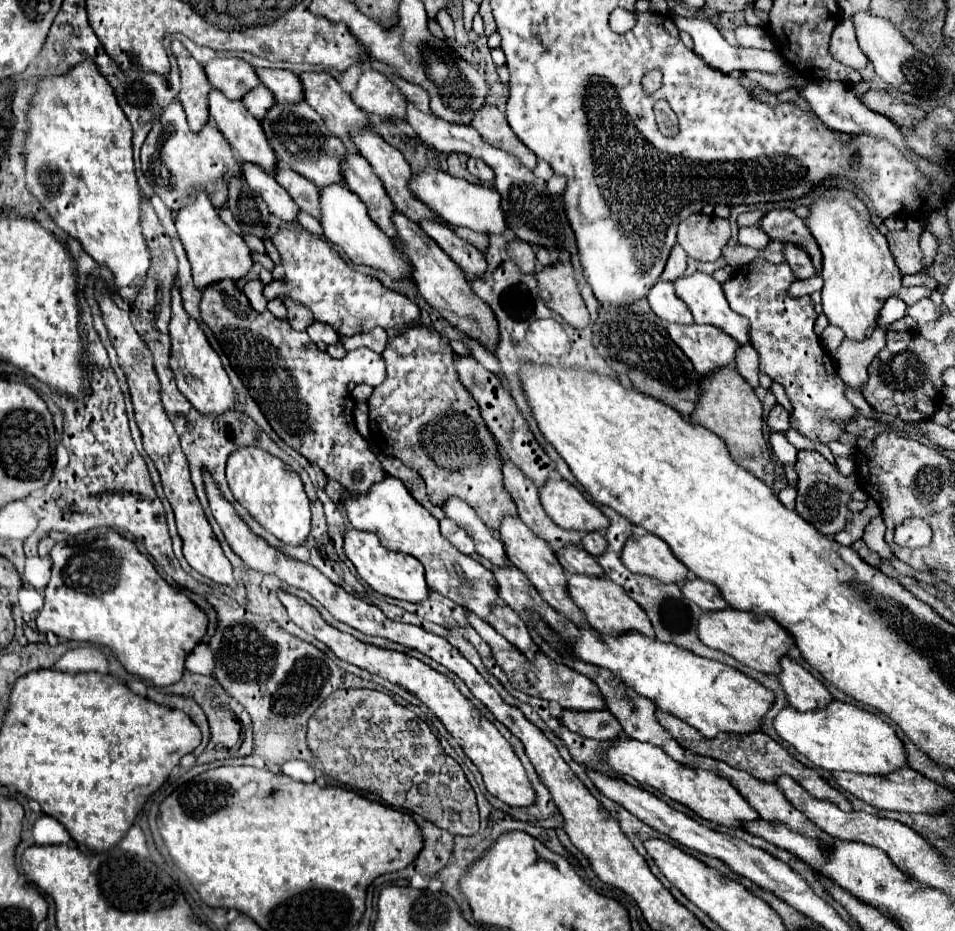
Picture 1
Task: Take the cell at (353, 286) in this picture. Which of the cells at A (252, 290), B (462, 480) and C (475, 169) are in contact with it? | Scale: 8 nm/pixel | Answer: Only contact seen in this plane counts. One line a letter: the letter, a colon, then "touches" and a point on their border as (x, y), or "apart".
A: touches (264, 295)
B: touches (404, 327)
C: apart

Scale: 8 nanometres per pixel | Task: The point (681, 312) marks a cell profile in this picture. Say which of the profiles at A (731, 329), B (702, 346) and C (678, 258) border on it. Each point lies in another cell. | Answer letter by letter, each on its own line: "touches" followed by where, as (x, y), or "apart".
A: touches (684, 302)
B: touches (680, 323)
C: touches (667, 280)

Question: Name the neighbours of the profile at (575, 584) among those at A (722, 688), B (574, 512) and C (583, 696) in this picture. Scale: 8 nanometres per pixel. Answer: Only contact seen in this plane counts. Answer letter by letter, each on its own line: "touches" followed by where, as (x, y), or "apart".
A: touches (627, 632)
B: apart
C: apart

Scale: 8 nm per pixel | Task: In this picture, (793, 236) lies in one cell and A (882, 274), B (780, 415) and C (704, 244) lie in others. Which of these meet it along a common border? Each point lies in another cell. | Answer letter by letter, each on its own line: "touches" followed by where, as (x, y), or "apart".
A: touches (817, 244)
B: apart
C: apart

